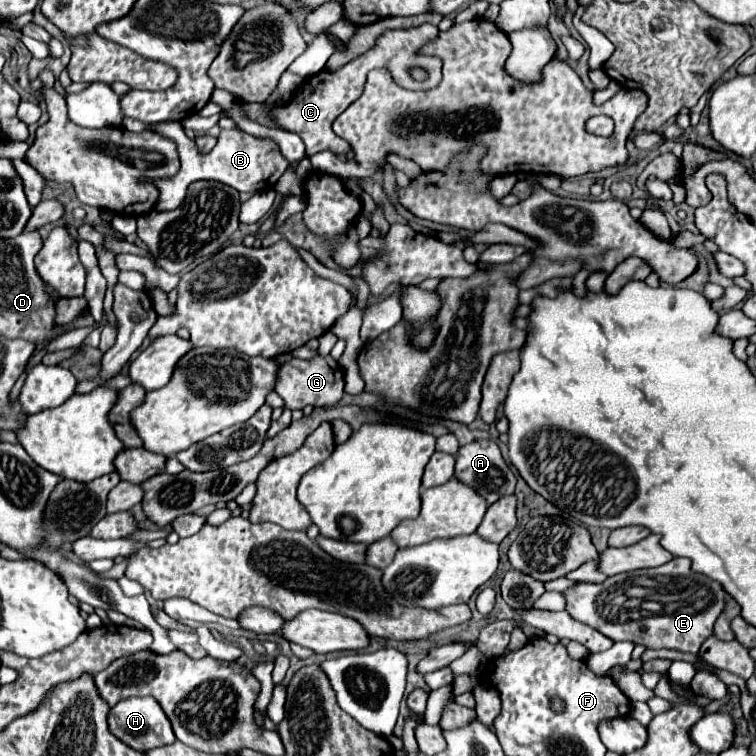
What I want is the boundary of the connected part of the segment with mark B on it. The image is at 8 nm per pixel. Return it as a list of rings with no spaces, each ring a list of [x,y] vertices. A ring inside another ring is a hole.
[[[179,121],[155,123],[155,125],[151,125],[151,131],[175,141],[179,157],[181,157],[179,175],[175,175],[175,179],[161,179],[157,183],[157,189],[161,191],[161,195],[155,205],[155,211],[169,211],[169,209],[179,207],[185,199],[187,185],[193,181],[199,181],[199,179],[211,179],[211,181],[225,183],[237,191],[255,193],[259,189],[273,187],[277,183],[277,179],[289,167],[289,163],[281,157],[277,145],[271,139],[259,139],[259,137],[253,137],[253,135],[247,135],[241,131],[221,131],[217,145],[207,155],[201,155],[199,151],[195,151],[195,143],[183,133],[183,127]]]

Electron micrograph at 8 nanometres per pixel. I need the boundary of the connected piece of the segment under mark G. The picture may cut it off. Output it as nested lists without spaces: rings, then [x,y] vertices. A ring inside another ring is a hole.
[[[313,357],[309,361],[303,359],[291,359],[281,365],[277,379],[275,379],[275,391],[285,401],[285,407],[289,409],[303,409],[305,405],[313,407],[331,407],[335,405],[343,395],[343,367],[331,357]]]

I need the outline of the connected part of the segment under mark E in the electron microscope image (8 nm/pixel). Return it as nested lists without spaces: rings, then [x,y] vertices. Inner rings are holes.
[[[675,557],[655,569],[607,577],[597,585],[577,583],[565,591],[571,617],[591,625],[613,641],[633,641],[649,649],[677,649],[693,655],[697,655],[703,641],[713,635],[713,623],[723,611],[725,595],[719,583],[691,571],[691,561],[685,557]],[[631,597],[645,601],[631,601]],[[637,607],[645,609],[645,615],[639,619]]]

